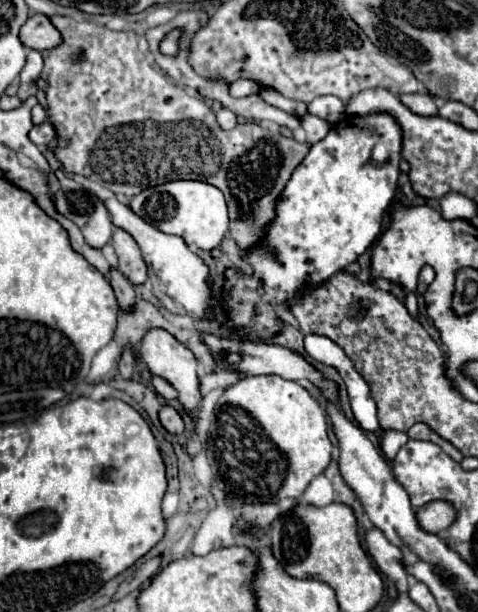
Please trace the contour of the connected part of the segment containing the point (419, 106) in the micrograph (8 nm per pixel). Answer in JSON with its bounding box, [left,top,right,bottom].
[399,93,437,117]

